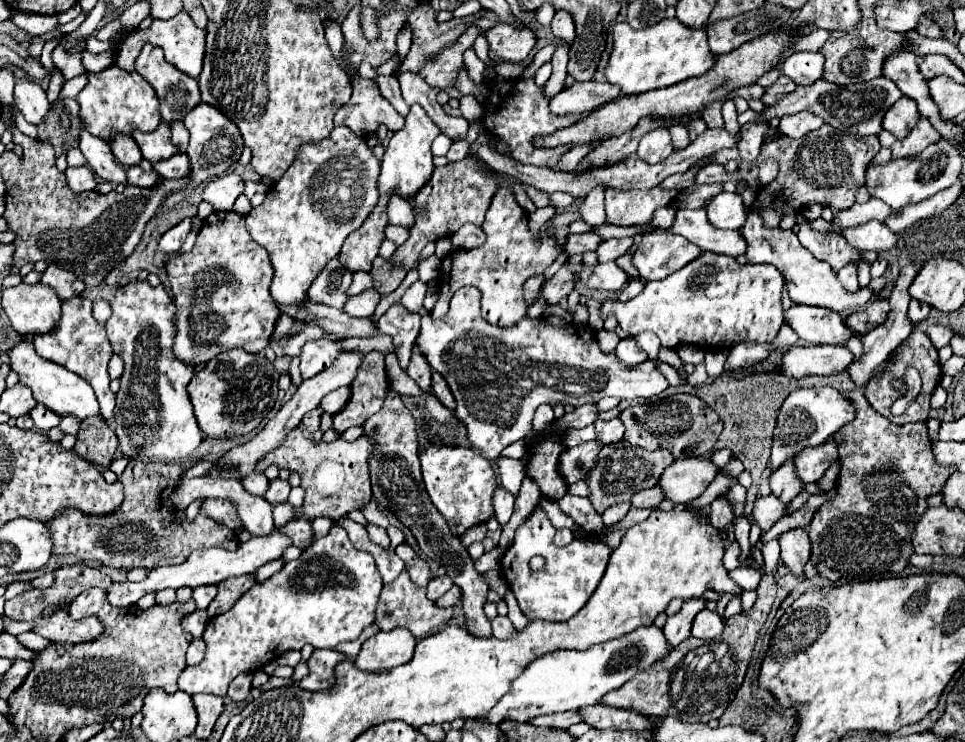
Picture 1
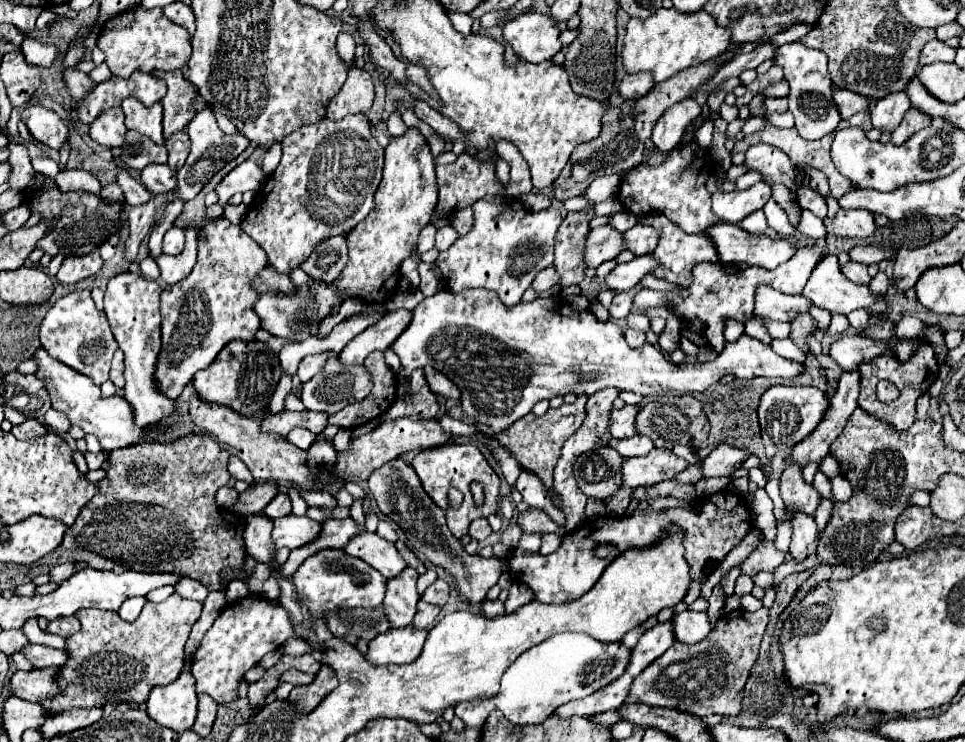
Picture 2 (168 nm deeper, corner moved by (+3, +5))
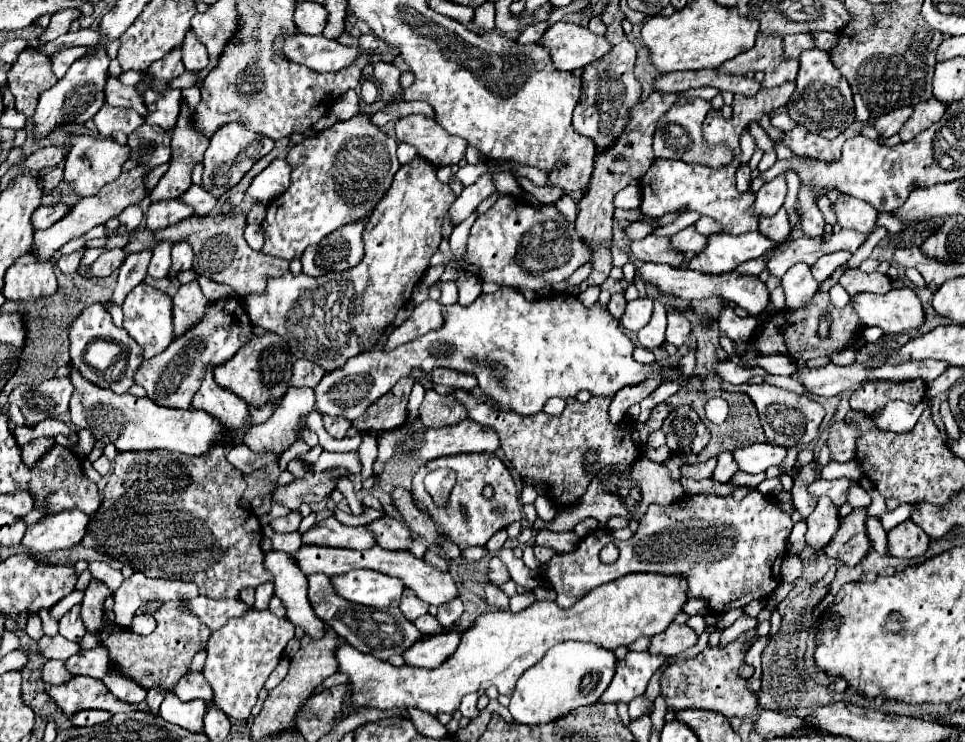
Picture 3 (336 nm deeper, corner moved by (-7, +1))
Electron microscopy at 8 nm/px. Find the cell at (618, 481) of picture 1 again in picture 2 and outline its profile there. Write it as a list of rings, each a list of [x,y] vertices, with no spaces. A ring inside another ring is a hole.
[[[652,449],[644,457],[626,459],[622,473],[624,473],[624,487],[640,487],[640,485],[656,485],[666,479],[674,479],[682,473],[690,463],[686,459],[676,457],[668,449]]]

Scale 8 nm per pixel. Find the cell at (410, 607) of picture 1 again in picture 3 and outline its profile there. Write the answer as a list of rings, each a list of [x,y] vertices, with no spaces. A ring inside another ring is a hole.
[[[404,589],[402,601],[400,601],[400,611],[404,613],[404,617],[408,621],[414,621],[428,613],[428,605],[420,597],[414,597],[414,593],[410,593],[410,589]]]

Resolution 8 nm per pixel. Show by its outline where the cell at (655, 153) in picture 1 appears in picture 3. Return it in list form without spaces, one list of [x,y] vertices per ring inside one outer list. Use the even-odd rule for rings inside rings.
[[[680,99],[658,123],[654,133],[654,155],[662,159],[682,159],[688,163],[706,163],[710,167],[722,167],[732,161],[732,151],[726,145],[706,149],[702,139],[702,123],[710,111],[710,101],[704,99]]]

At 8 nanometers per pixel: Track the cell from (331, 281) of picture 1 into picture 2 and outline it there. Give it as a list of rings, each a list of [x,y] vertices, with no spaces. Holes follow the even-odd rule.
[[[336,235],[324,239],[316,249],[310,253],[306,261],[300,263],[300,269],[316,279],[322,281],[334,281],[334,277],[340,275],[348,261],[348,249],[346,249],[346,237]]]

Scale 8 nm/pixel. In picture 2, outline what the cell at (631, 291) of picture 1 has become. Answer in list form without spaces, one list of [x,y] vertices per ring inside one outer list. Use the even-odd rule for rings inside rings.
[[[624,291],[624,293],[616,293],[614,295],[614,301],[608,309],[610,317],[614,319],[626,319],[630,309],[632,309],[632,299],[634,299],[634,293],[632,291]]]

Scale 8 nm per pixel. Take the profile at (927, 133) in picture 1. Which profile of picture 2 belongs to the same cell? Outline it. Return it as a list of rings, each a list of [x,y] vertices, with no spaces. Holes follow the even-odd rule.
[[[910,107],[908,113],[904,115],[902,123],[894,129],[894,133],[892,133],[892,143],[894,143],[894,145],[902,145],[904,141],[908,141],[908,137],[912,137],[912,133],[916,133],[918,129],[928,127],[930,121],[932,121],[930,115],[926,115],[924,111],[918,111],[918,109],[914,109],[914,107]]]

